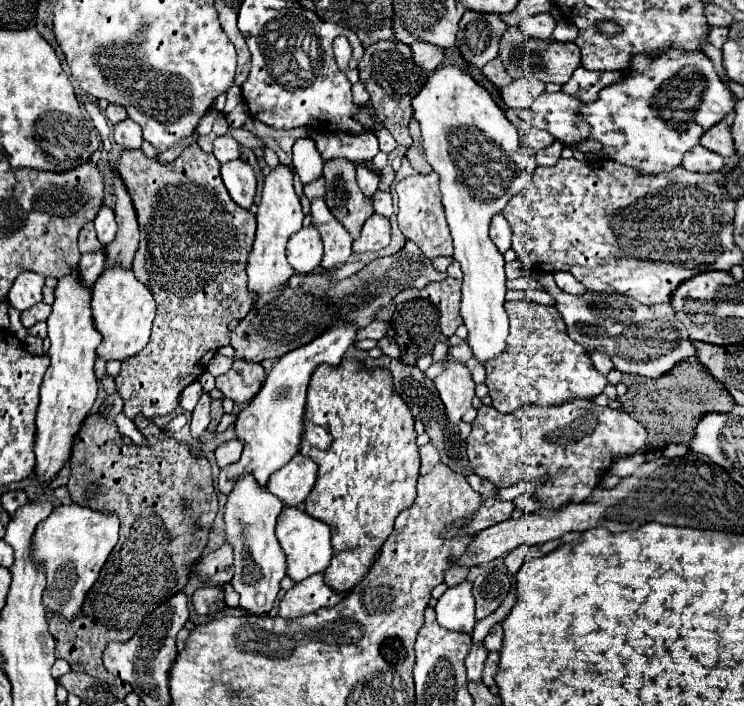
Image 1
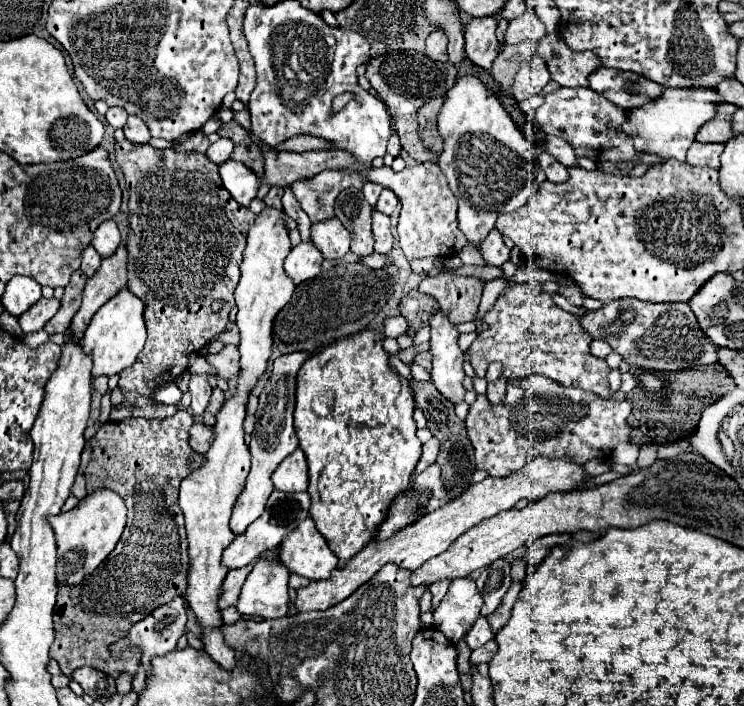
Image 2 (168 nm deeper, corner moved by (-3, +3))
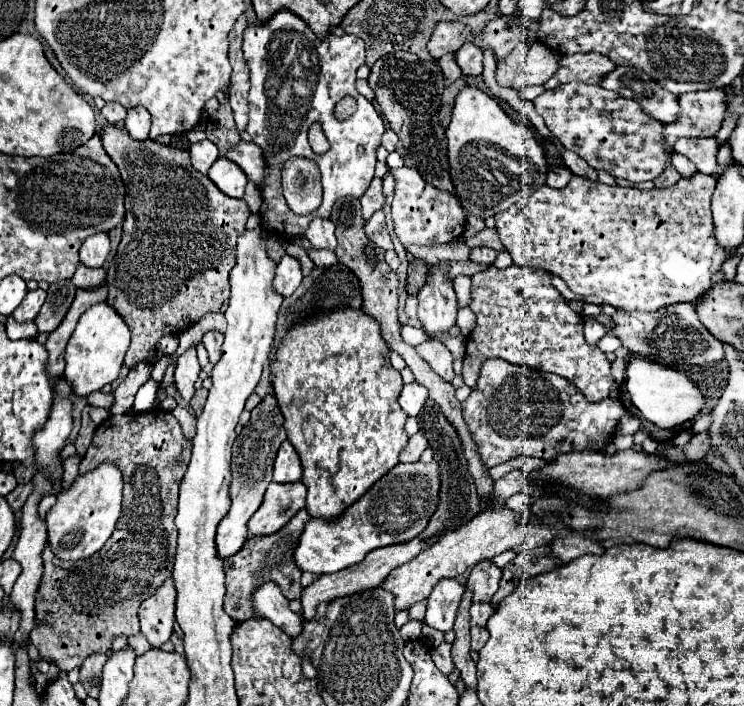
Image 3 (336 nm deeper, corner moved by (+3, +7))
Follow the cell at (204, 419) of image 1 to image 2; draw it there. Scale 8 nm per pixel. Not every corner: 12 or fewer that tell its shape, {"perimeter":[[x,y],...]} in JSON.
{"perimeter":[[191,374],[191,410],[201,416],[209,404],[211,386],[205,374]]}

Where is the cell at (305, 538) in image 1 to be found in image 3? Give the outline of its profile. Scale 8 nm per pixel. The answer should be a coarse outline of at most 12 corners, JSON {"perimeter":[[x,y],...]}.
{"perimeter":[[437,462],[397,464],[337,522],[309,520],[293,560],[333,574],[417,538]]}

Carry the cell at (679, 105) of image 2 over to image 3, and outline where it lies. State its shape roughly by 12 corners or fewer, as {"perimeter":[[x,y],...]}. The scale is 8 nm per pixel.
{"perimeter":[[673,152],[671,164],[683,176],[695,172],[689,158]]}

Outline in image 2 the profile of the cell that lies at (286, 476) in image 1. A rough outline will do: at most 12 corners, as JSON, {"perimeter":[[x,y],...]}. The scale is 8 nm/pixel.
{"perimeter":[[299,448],[277,466],[283,492],[307,490],[307,460]]}

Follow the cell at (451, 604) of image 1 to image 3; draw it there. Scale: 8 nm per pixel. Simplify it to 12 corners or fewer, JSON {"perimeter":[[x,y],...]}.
{"perimeter":[[439,580],[427,600],[425,624],[441,632],[453,620],[465,586]]}

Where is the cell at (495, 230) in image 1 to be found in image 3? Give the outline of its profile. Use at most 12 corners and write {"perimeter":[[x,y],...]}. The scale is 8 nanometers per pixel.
{"perimeter":[[485,246],[473,248],[469,260],[491,266],[497,258],[497,250]]}

